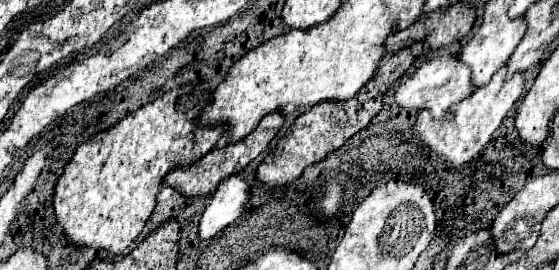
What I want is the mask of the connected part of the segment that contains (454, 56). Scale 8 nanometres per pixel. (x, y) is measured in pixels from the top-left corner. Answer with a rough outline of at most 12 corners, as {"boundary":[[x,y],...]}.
{"boundary":[[458,53],[424,63],[394,95],[404,109],[446,117],[472,95]]}

